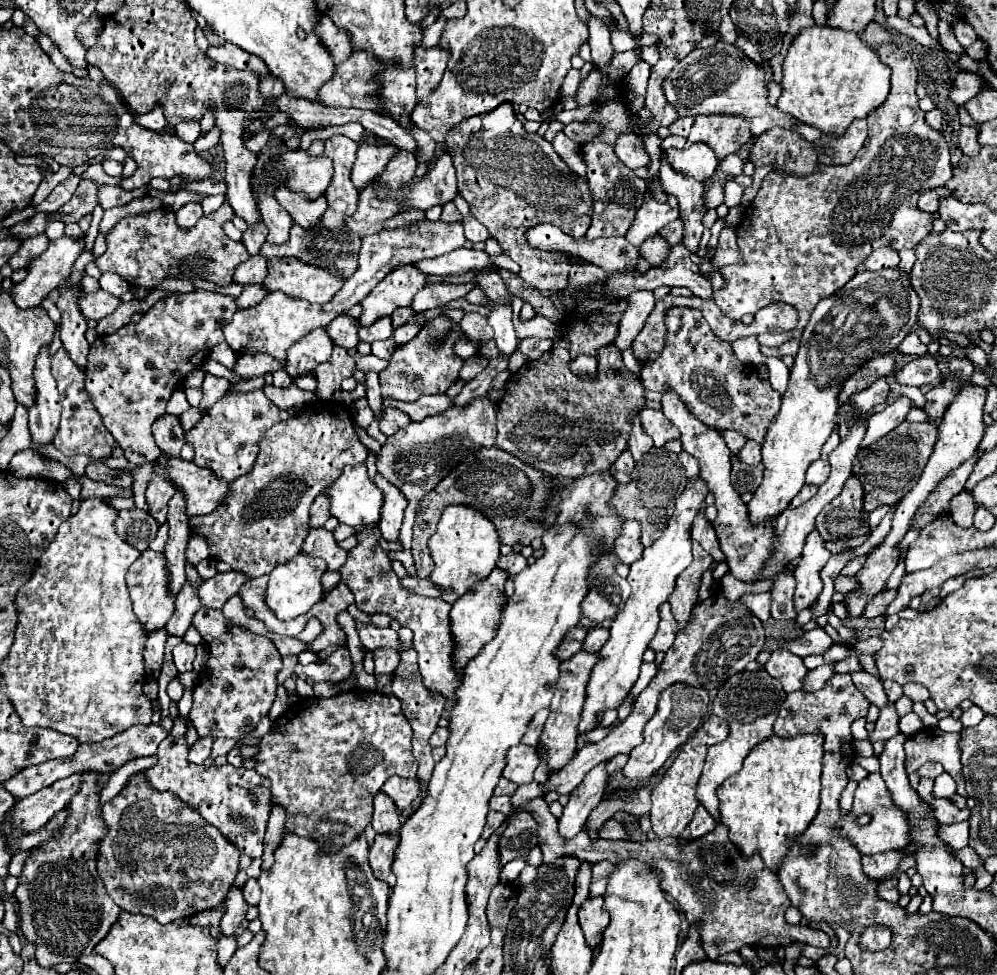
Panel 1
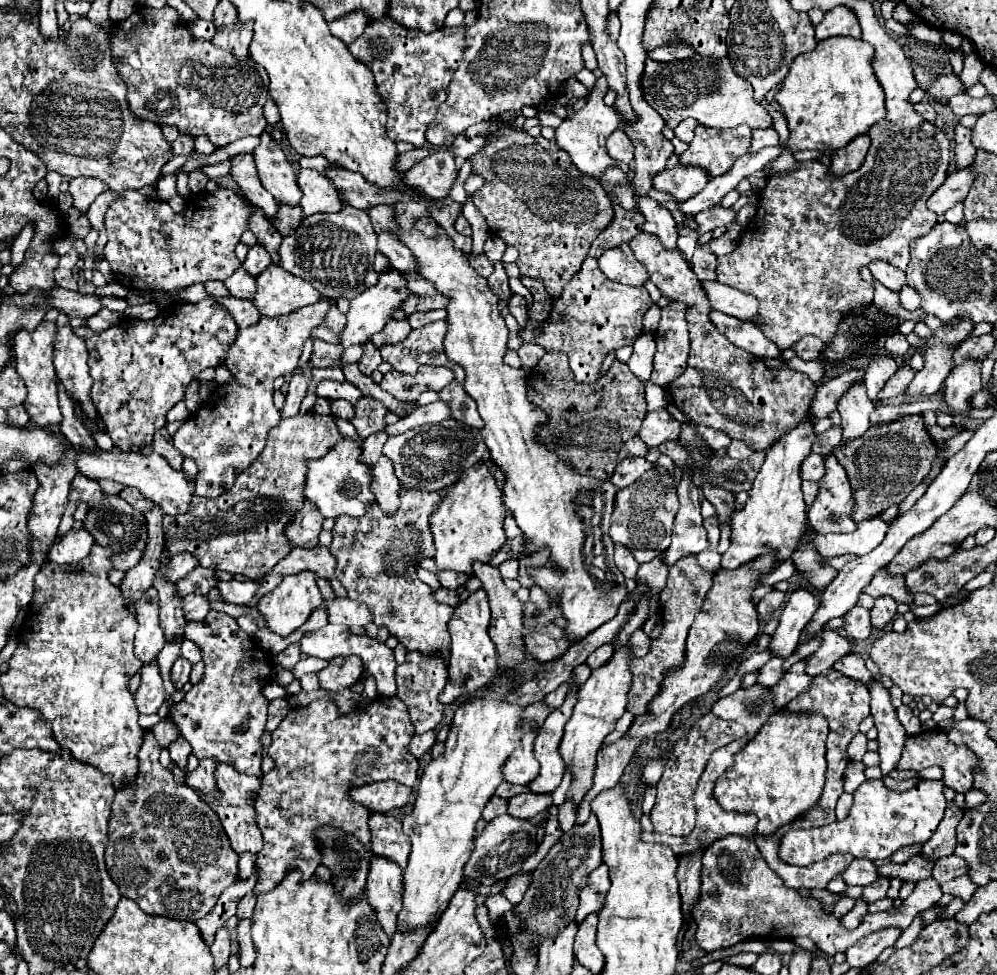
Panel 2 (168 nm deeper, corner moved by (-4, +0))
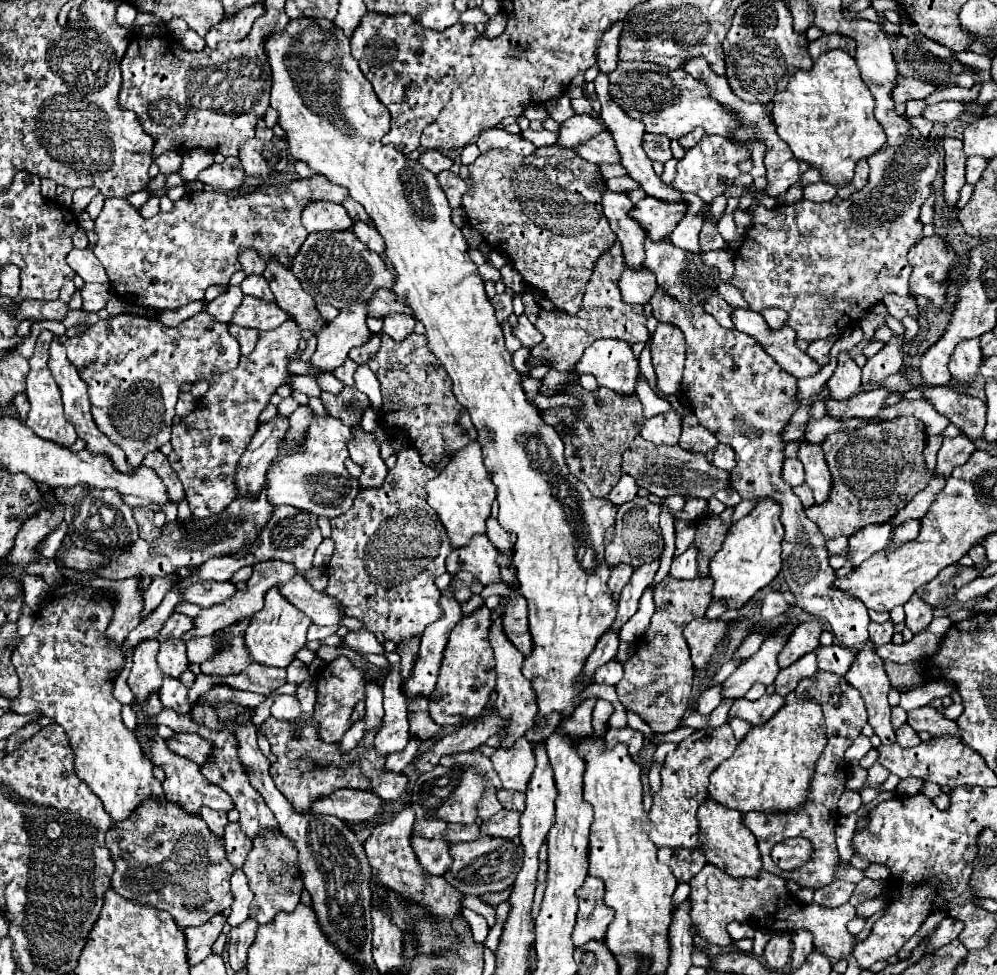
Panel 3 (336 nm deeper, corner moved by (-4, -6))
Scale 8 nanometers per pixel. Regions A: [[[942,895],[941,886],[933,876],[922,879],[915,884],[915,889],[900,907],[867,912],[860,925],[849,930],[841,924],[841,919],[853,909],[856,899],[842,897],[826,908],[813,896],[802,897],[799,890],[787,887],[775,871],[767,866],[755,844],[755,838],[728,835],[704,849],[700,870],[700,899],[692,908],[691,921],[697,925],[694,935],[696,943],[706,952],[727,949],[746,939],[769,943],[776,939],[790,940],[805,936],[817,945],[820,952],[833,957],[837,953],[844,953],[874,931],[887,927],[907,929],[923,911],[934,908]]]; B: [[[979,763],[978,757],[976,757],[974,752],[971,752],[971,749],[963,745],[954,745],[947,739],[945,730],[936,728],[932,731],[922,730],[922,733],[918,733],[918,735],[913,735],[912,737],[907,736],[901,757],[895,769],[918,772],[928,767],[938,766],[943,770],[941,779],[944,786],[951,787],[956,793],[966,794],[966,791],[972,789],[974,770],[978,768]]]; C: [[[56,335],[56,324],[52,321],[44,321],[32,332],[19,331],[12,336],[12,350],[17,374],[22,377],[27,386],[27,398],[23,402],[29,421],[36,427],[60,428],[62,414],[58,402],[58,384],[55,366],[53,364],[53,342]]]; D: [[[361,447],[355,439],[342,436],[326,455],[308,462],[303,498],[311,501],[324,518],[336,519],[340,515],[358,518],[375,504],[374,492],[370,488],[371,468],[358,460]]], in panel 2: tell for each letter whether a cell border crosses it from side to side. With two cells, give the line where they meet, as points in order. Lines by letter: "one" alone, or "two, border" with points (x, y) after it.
A: one
B: one
C: one
D: one

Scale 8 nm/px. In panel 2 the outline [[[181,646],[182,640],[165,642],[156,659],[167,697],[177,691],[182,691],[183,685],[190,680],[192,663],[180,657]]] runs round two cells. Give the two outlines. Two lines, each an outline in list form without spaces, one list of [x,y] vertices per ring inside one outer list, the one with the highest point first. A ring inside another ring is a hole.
[[[182,640],[165,642],[163,649],[159,652],[159,656],[156,659],[157,665],[159,666],[160,675],[164,681],[167,697],[178,691],[175,684],[171,682],[170,673],[173,663],[179,659],[181,646]]]
[[[179,656],[179,659],[173,663],[171,667],[170,679],[178,691],[182,691],[183,685],[185,685],[189,680],[189,674],[191,674],[192,663],[189,663],[187,659]]]

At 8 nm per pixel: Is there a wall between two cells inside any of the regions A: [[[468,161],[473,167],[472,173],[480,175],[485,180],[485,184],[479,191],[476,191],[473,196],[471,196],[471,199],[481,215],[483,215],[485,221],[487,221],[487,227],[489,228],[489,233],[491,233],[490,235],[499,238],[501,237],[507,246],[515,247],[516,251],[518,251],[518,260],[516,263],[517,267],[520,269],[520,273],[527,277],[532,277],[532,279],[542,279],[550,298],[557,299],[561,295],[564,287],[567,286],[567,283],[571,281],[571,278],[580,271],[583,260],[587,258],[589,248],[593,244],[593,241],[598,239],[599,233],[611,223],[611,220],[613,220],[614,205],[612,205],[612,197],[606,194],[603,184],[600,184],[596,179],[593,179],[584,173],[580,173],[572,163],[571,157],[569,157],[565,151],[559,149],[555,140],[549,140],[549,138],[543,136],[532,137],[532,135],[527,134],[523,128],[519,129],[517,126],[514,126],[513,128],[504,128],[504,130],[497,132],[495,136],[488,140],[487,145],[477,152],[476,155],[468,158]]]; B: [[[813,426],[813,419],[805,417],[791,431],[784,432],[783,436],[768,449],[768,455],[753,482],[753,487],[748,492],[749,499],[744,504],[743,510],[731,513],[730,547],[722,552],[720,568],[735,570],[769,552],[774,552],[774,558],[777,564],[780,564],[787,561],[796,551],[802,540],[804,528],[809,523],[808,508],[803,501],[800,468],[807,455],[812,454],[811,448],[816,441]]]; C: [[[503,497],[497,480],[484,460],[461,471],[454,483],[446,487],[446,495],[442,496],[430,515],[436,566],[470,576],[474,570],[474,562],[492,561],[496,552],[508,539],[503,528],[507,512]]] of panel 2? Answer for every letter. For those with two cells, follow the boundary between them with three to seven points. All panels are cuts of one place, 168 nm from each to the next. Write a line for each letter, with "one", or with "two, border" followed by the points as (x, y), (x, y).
A: one
B: one
C: one

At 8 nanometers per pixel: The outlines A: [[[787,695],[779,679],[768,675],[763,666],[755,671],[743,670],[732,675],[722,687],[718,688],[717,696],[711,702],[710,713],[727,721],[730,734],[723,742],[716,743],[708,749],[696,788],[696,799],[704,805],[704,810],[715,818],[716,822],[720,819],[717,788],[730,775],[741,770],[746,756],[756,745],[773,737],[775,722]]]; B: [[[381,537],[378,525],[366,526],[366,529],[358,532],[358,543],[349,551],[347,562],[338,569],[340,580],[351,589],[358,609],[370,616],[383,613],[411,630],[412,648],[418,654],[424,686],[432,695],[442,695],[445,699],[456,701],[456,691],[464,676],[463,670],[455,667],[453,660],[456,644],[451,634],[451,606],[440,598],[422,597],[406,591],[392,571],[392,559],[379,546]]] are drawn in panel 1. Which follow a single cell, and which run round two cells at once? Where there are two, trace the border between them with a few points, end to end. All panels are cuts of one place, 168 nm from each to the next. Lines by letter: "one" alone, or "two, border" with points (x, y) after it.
A: one
B: one

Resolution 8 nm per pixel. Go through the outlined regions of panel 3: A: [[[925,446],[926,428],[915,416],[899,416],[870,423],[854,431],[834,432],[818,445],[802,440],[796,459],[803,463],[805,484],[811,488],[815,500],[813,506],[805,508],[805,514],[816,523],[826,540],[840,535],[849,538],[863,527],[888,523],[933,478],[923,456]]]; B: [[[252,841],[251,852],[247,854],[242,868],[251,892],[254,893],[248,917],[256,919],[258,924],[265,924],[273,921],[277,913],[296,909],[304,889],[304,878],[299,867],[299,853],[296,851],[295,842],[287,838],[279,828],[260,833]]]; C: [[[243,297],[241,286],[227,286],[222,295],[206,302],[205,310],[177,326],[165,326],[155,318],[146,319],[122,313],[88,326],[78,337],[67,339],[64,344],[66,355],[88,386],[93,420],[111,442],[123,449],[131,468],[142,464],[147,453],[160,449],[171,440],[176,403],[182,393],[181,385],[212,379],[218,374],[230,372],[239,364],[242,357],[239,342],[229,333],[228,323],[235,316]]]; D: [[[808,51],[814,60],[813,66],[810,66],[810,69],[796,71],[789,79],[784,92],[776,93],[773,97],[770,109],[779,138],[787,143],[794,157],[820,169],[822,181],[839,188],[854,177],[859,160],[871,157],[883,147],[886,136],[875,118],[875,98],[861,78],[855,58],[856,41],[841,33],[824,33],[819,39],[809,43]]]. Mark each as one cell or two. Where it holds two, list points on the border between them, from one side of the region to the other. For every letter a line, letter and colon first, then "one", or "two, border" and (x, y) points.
A: two, border (821, 444), (824, 459), (832, 477), (831, 484), (833, 487), (822, 503), (815, 504)
B: one
C: two, border (205, 310), (217, 320), (227, 324)
D: two, border (854, 57), (842, 48), (831, 48), (814, 60)

